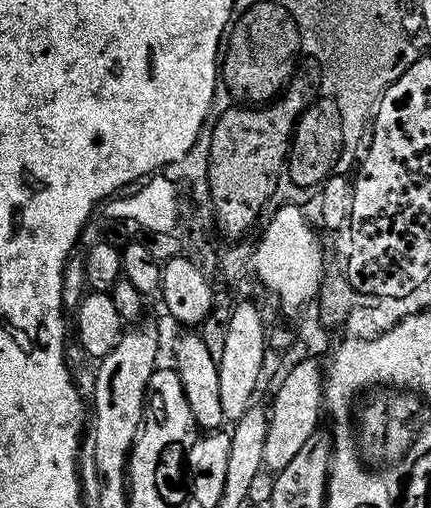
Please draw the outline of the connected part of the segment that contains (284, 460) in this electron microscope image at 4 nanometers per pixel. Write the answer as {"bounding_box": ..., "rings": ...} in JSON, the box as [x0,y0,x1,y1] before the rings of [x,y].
{"bounding_box":[265,358,326,473],"rings":[[[316,358],[301,363],[285,380],[285,384],[276,392],[275,405],[271,407],[268,443],[265,450],[265,467],[273,473],[279,473],[295,461],[303,446],[316,438],[321,415],[325,409],[326,376],[323,365]]]}

